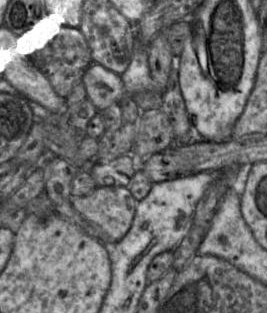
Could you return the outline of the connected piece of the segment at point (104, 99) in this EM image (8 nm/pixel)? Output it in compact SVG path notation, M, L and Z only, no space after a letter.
M91 61L82 76L87 98L95 105L98 111L118 103L123 97L125 87L121 76L102 65Z

